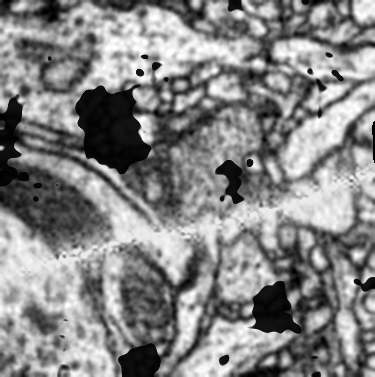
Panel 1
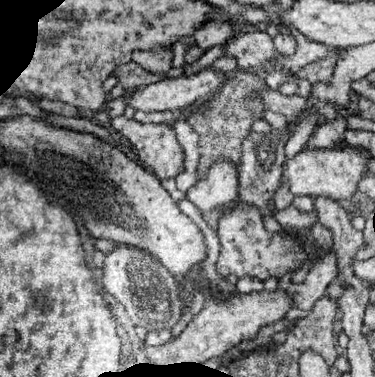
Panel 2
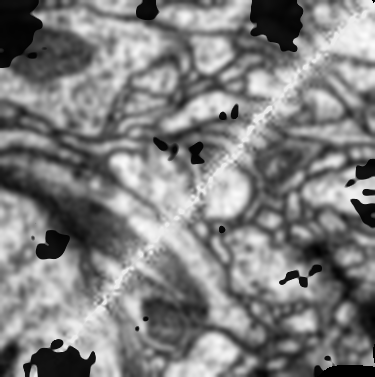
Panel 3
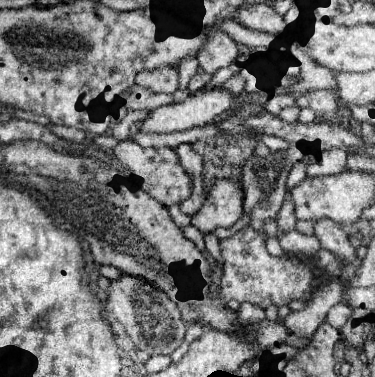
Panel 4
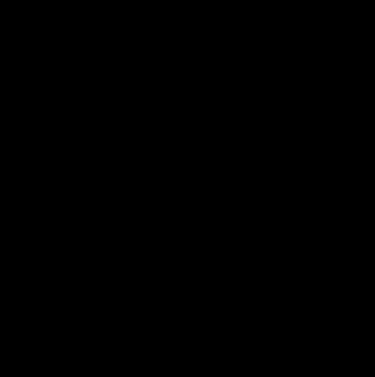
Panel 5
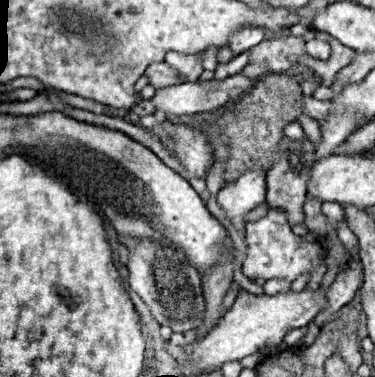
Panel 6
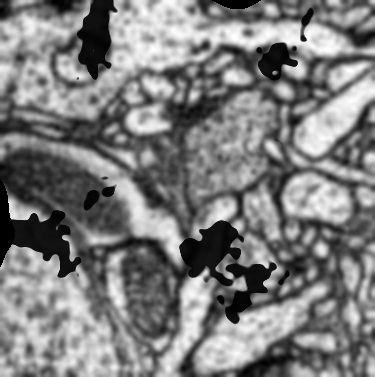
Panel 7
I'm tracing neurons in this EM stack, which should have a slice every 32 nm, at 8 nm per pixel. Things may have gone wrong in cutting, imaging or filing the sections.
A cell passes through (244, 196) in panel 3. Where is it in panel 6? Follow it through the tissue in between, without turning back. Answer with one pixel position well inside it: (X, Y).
(249, 191)

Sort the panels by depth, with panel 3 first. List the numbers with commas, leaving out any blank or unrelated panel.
3, 4, 2, 6, 1, 7

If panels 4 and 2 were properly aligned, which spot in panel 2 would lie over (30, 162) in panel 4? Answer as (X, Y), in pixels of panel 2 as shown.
(27, 140)

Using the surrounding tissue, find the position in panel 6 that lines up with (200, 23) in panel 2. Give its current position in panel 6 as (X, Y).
(234, 25)

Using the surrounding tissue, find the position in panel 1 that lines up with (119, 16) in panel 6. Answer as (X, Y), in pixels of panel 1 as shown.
(79, 45)

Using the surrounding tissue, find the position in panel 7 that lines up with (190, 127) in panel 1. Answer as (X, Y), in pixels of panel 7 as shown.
(207, 113)

